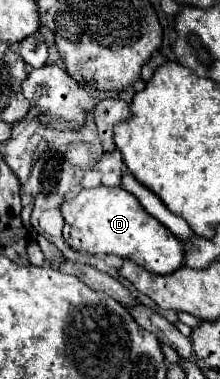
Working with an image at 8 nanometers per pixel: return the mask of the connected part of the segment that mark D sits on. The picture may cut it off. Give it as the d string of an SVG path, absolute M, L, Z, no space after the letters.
M101 185L95 189L81 189L75 197L61 205L61 213L65 219L63 239L75 251L89 255L117 255L141 265L155 275L171 275L183 267L183 243L155 217L151 217L123 187Z

